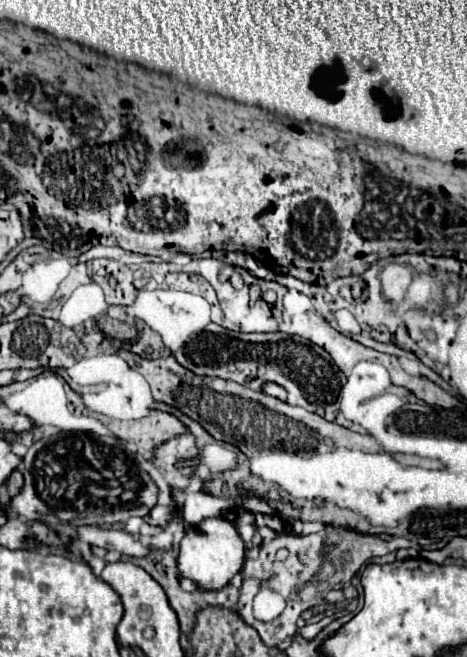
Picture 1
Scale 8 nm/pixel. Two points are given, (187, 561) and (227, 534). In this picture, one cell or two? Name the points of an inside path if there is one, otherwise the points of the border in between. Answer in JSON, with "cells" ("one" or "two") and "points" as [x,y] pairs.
{"cells":"one","points":[[207,549]]}

